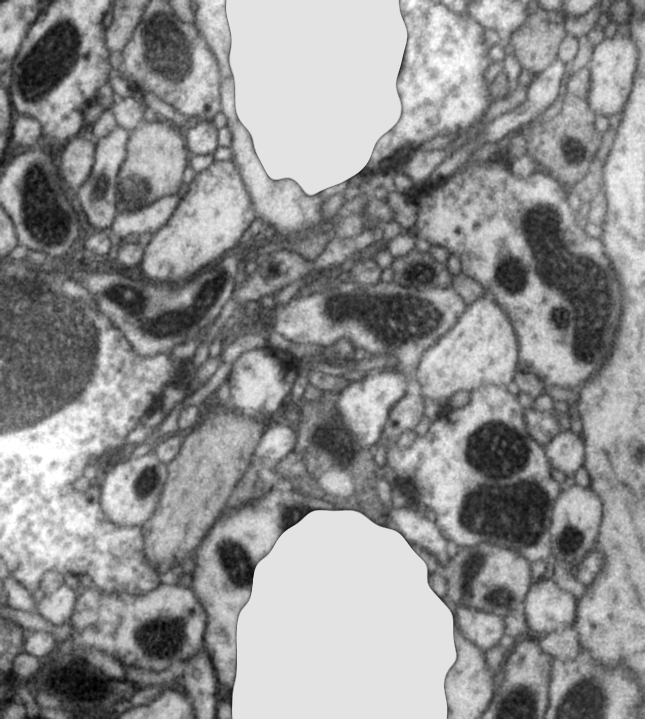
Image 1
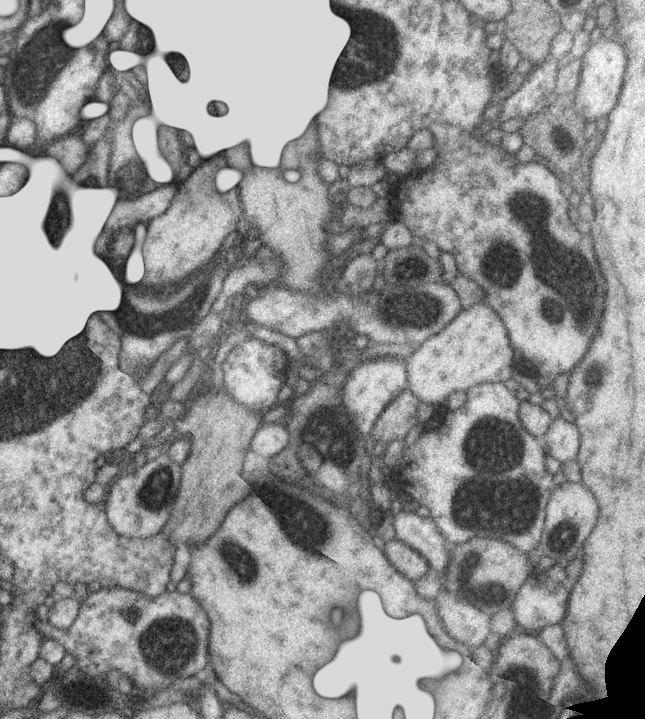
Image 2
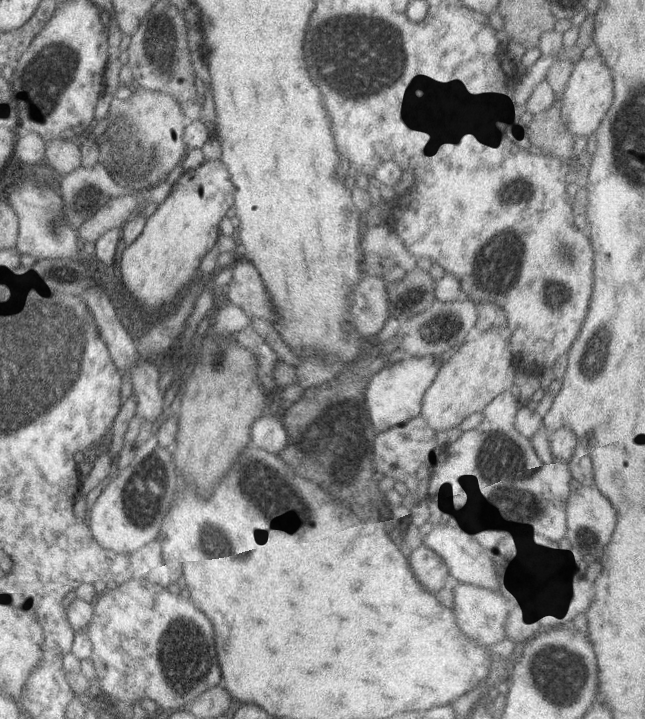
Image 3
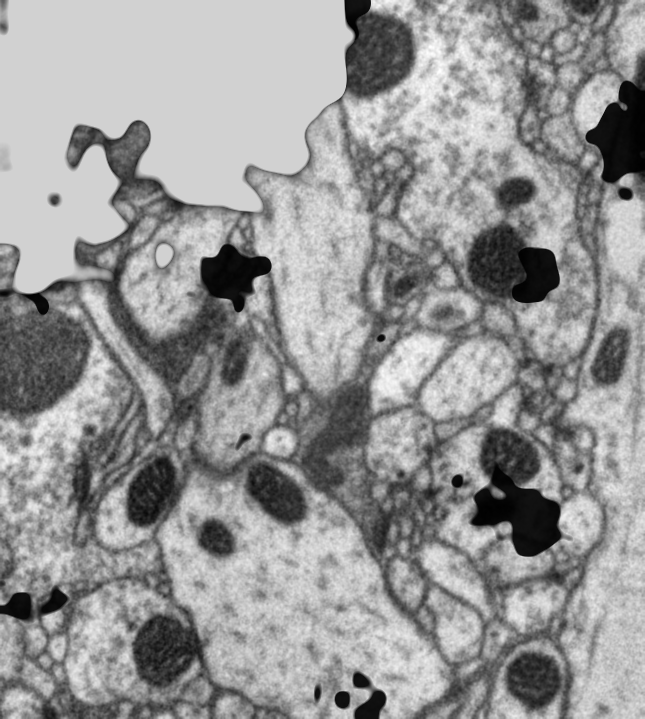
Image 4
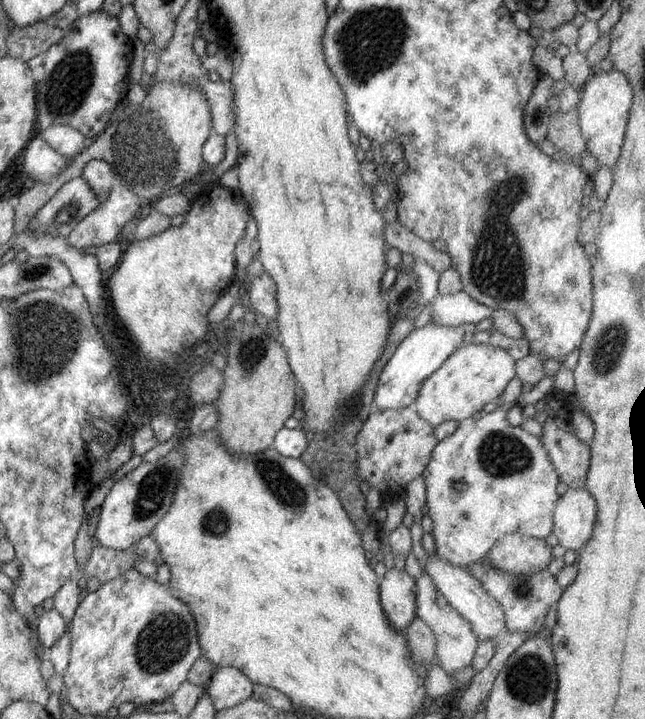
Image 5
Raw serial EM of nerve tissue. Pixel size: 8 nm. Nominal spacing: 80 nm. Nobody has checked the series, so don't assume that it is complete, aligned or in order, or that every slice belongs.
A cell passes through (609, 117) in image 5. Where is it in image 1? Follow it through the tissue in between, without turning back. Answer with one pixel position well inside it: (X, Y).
(613, 67)

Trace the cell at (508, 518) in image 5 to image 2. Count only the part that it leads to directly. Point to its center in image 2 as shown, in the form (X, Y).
(479, 473)

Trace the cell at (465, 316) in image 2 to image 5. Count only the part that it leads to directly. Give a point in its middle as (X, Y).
(475, 376)

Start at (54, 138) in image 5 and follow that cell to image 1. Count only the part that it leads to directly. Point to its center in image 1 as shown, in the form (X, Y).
(75, 159)

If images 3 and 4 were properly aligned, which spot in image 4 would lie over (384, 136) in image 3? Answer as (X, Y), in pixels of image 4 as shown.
(389, 128)

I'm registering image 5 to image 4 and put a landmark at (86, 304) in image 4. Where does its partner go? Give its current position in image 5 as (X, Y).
(83, 292)

